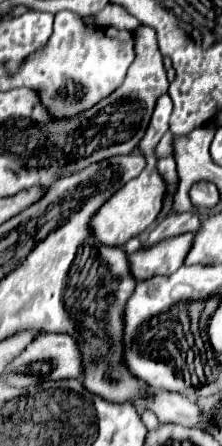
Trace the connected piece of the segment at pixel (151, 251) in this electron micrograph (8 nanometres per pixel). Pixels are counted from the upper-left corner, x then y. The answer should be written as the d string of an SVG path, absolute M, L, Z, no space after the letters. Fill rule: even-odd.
M185 233L179 237L171 237L167 241L159 241L159 245L147 249L141 247L133 255L129 255L131 275L135 277L135 281L151 279L155 275L175 273L183 265L187 251L191 249L193 237L195 233Z

